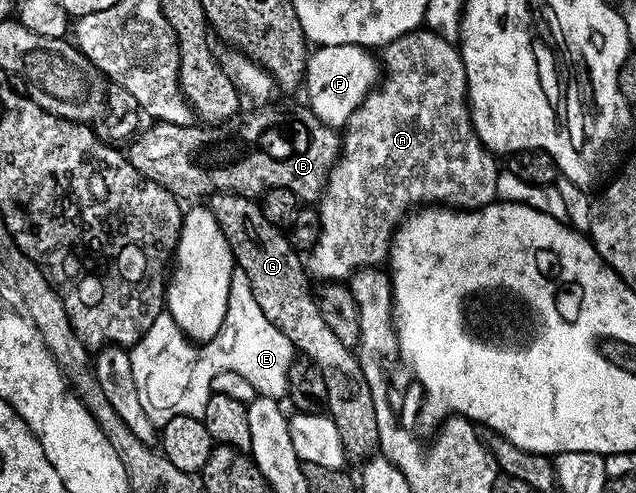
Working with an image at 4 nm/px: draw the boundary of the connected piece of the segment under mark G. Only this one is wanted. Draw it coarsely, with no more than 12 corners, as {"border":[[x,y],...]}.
{"border":[[255,199],[214,218],[262,313],[322,370],[347,459],[380,442],[355,351],[322,319],[301,253]]}

